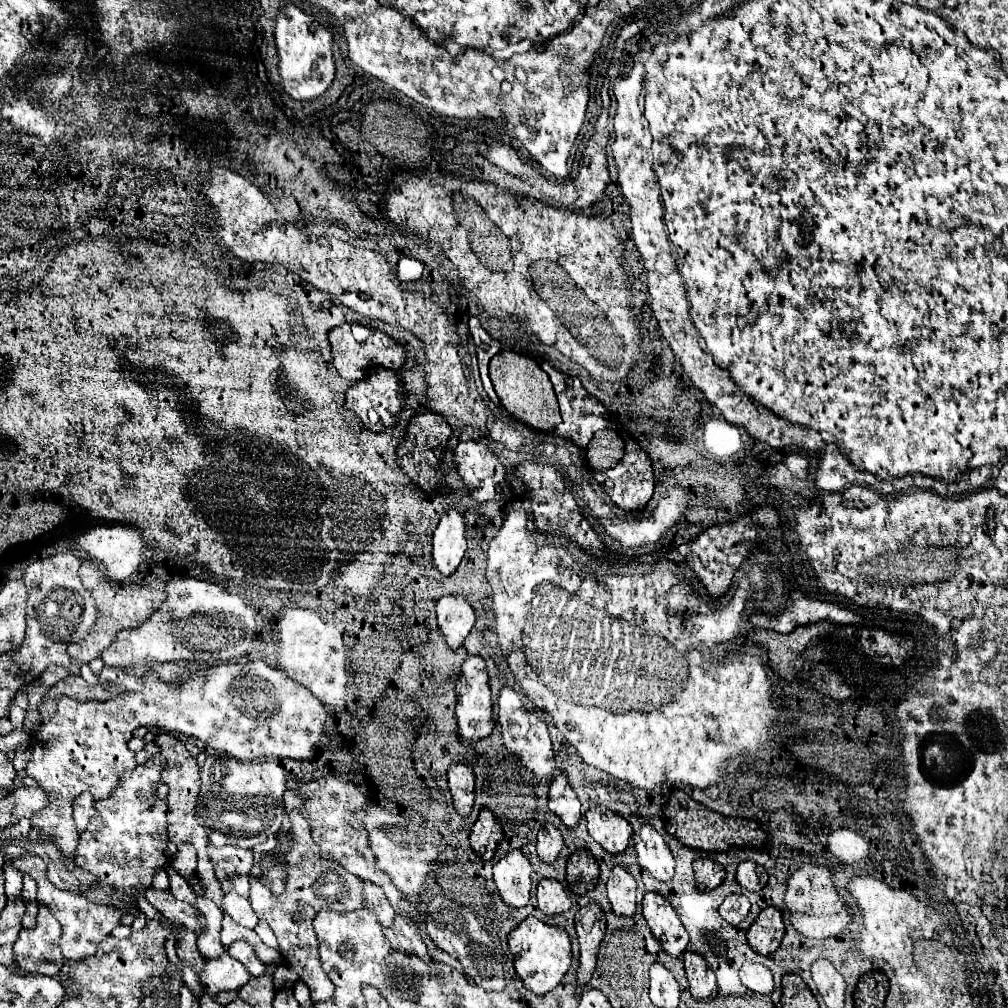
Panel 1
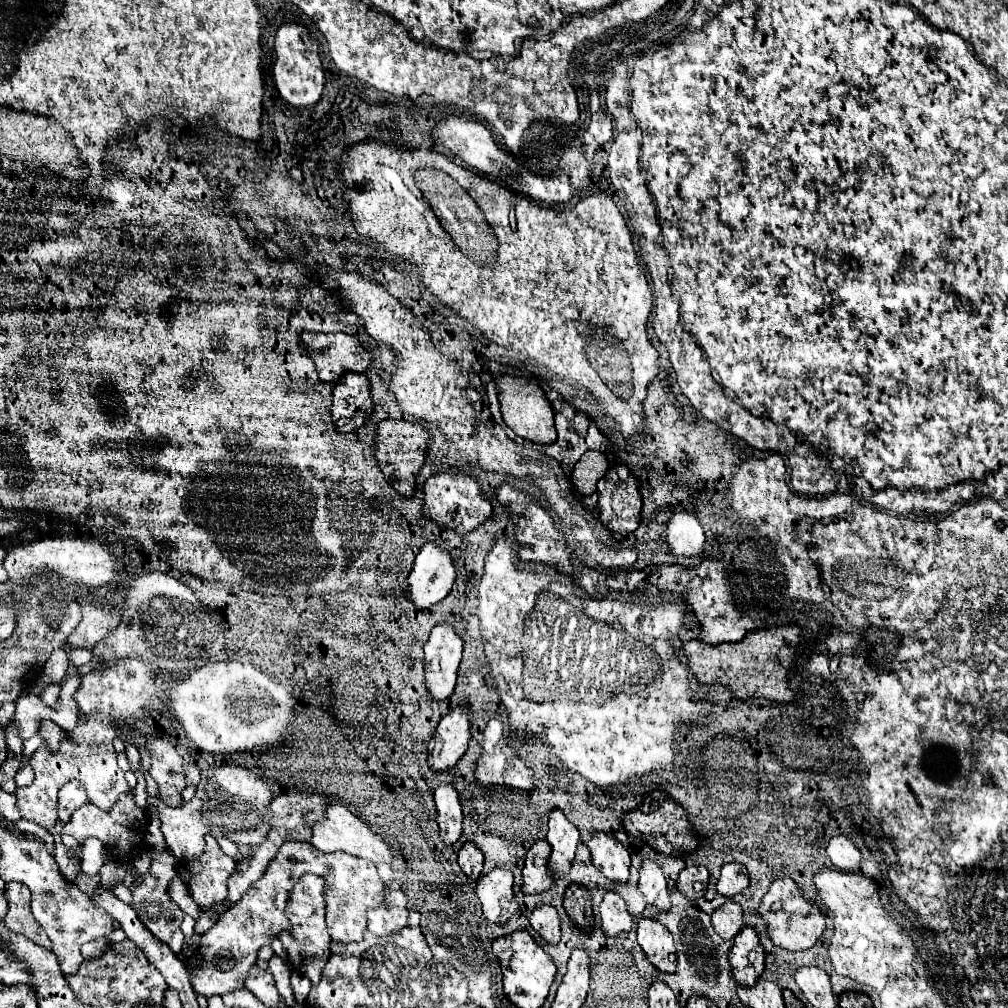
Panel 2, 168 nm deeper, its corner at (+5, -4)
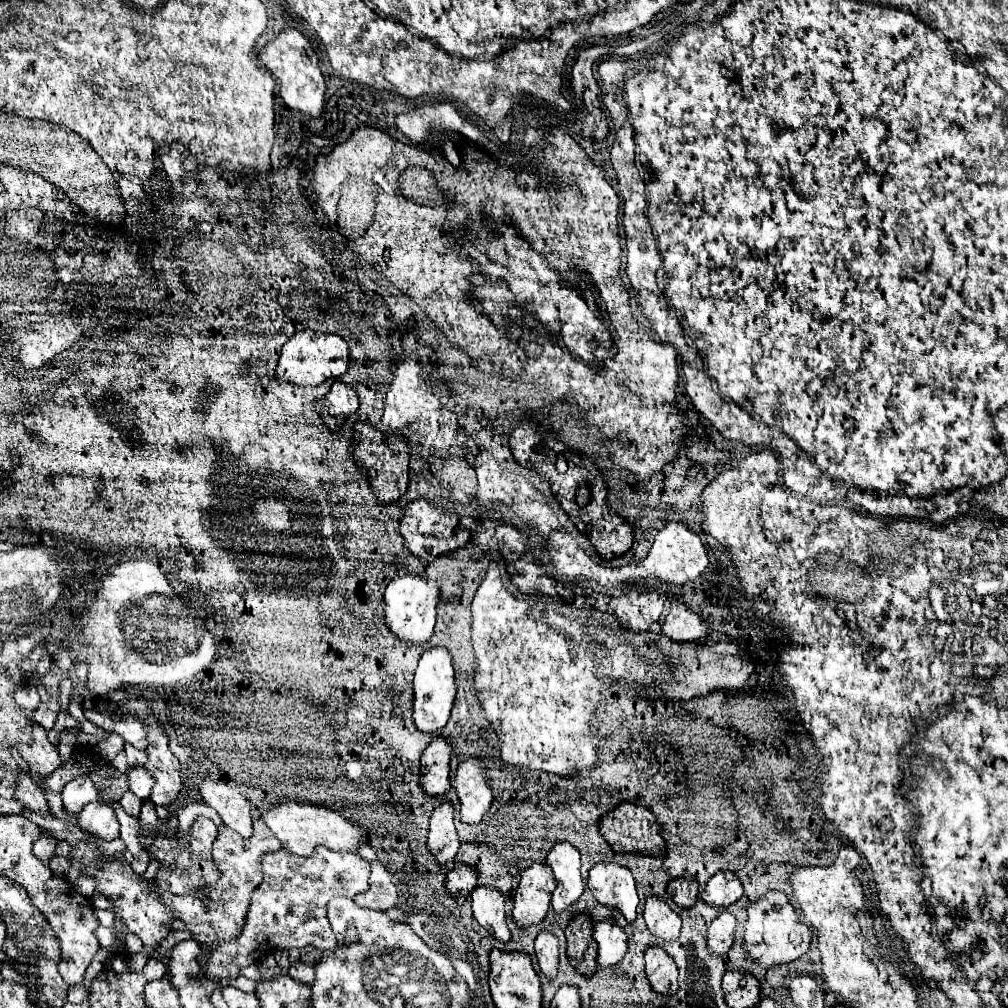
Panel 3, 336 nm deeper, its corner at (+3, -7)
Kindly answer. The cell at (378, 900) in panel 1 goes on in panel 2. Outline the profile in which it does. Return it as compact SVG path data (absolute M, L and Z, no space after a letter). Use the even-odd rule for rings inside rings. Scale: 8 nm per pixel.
M286 842L280 846L274 860L268 864L264 876L250 886L250 892L242 896L220 920L202 936L202 940L190 948L186 960L198 956L202 964L196 964L194 970L188 970L190 982L196 994L200 996L222 996L232 990L244 988L246 970L256 964L256 954L260 946L272 944L274 938L280 938L282 932L290 932L290 920L284 914L290 890L304 874L322 876L326 882L326 922L334 942L360 942L366 930L366 912L368 908L378 908L382 904L382 880L376 872L376 866L358 856L346 852L324 854L308 842Z

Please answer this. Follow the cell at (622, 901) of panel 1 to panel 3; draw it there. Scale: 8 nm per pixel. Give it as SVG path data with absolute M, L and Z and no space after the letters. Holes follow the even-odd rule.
M608 917L596 923L594 939L598 943L598 965L600 967L616 965L628 949L628 935L616 923L614 917Z

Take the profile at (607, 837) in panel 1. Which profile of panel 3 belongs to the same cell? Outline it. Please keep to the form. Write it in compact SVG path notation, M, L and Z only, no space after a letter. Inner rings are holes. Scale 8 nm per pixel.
M608 861L596 863L588 875L588 887L598 903L618 907L628 921L636 919L640 899L636 895L636 883L628 867Z

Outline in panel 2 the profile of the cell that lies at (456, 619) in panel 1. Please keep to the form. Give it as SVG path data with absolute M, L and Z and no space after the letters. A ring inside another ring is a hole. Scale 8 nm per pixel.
M446 622L434 626L424 644L424 676L432 700L448 700L456 686L462 640Z

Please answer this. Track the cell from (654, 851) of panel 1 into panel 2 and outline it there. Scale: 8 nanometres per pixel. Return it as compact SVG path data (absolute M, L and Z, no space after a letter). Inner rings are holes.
M648 858L642 860L638 888L644 894L644 900L648 906L656 908L658 912L670 910L670 898L668 898L668 886L664 880L664 874L662 874L660 866Z

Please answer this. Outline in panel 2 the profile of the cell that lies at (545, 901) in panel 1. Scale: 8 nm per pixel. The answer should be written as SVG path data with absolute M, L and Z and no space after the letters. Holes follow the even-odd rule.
M538 906L530 916L530 926L534 932L538 932L544 942L558 944L560 942L560 918L554 906Z

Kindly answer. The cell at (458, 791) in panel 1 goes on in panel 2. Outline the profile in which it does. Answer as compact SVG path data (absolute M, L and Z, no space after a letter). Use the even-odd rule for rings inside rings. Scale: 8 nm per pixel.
M452 784L438 786L434 790L434 802L436 802L436 822L440 838L452 846L458 842L462 834L462 808L456 788Z

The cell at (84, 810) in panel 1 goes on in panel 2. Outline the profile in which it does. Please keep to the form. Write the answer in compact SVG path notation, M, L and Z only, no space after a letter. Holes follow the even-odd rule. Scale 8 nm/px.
M72 780L60 790L60 802L58 802L58 816L66 824L76 808L80 808L84 802L88 802L86 790L78 780Z

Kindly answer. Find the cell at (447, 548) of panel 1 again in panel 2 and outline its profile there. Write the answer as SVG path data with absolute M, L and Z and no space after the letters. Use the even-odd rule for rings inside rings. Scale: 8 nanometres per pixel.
M426 544L422 546L414 568L408 574L406 598L422 612L430 610L448 596L454 584L454 576L456 574L450 554L436 544Z

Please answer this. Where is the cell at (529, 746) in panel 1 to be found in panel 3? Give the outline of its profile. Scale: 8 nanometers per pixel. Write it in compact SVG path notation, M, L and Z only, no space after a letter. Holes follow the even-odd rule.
M472 757L468 761L464 761L460 767L458 767L458 773L456 773L456 779L452 781L456 793L458 793L458 799L460 799L460 819L464 823L480 823L484 813L490 809L490 803L492 803L492 783L486 779L486 767L484 767L484 761L480 757Z

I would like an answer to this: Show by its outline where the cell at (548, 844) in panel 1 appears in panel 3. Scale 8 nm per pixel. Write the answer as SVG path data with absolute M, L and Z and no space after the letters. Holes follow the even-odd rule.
M532 863L522 871L520 885L514 895L512 917L516 925L526 927L540 923L550 909L548 895L552 895L554 879L552 869L546 863Z

